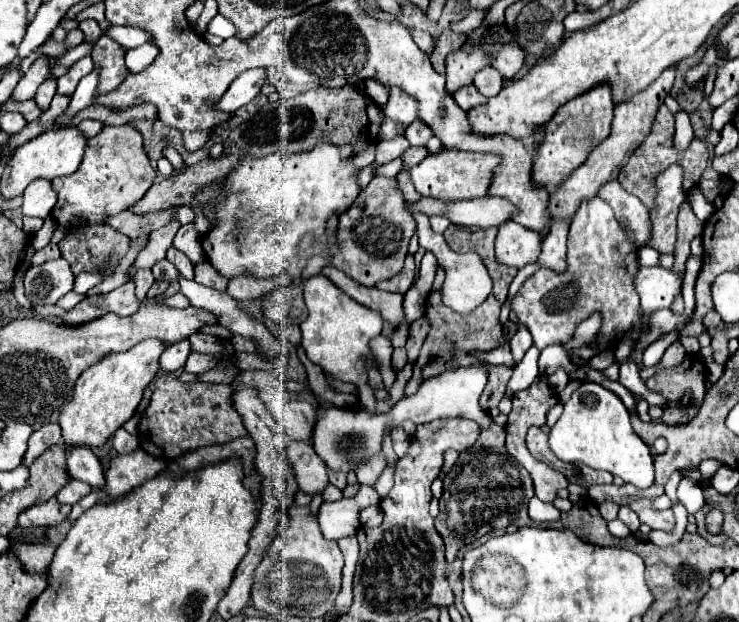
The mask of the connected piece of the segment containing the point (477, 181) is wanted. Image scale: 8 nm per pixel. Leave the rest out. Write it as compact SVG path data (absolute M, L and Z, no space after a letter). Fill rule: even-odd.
M442 150L440 154L430 154L422 164L410 168L412 182L422 196L442 198L442 200L458 200L458 198L478 198L488 194L488 186L492 184L492 170L500 164L496 154L480 154L480 152L460 152L460 150Z

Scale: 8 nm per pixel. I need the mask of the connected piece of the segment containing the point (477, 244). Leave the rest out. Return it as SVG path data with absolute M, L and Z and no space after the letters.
M450 224L448 230L444 232L444 238L454 252L476 252L482 256L482 260L494 260L496 228L468 232Z

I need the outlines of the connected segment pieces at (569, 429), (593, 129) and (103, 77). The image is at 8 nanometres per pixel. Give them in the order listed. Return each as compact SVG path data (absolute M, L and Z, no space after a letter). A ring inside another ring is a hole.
M580 384L564 404L560 420L550 430L550 448L564 462L584 462L596 470L620 476L638 488L650 488L654 484L654 464L648 446L632 430L630 414L622 400L600 384Z
M596 86L588 94L576 96L574 100L566 102L546 124L544 138L536 150L534 164L532 164L532 180L542 188L556 188L568 178L588 154L610 134L612 122L612 94L608 86Z
M102 36L94 48L92 48L92 62L94 66L98 66L98 88L96 88L96 96L106 94L116 90L122 80L126 78L128 70L124 64L124 50L118 42L114 42L108 36Z

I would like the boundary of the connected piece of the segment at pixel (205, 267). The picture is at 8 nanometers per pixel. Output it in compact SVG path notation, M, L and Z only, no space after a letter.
M208 260L194 266L194 280L214 290L226 290L226 284L228 284L228 280L218 270L212 270L212 264Z

